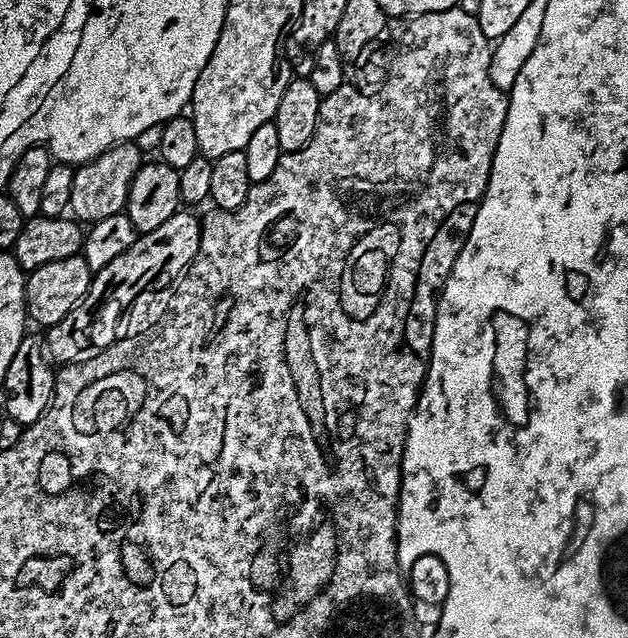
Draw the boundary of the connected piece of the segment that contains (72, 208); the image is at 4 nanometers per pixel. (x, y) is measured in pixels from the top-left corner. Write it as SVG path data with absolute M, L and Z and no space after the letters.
M125 142L116 144L94 159L79 165L72 174L68 212L77 221L88 226L97 224L102 218L110 218L110 214L124 212L130 182L134 182L134 174L138 174L141 163L140 147L134 142Z

